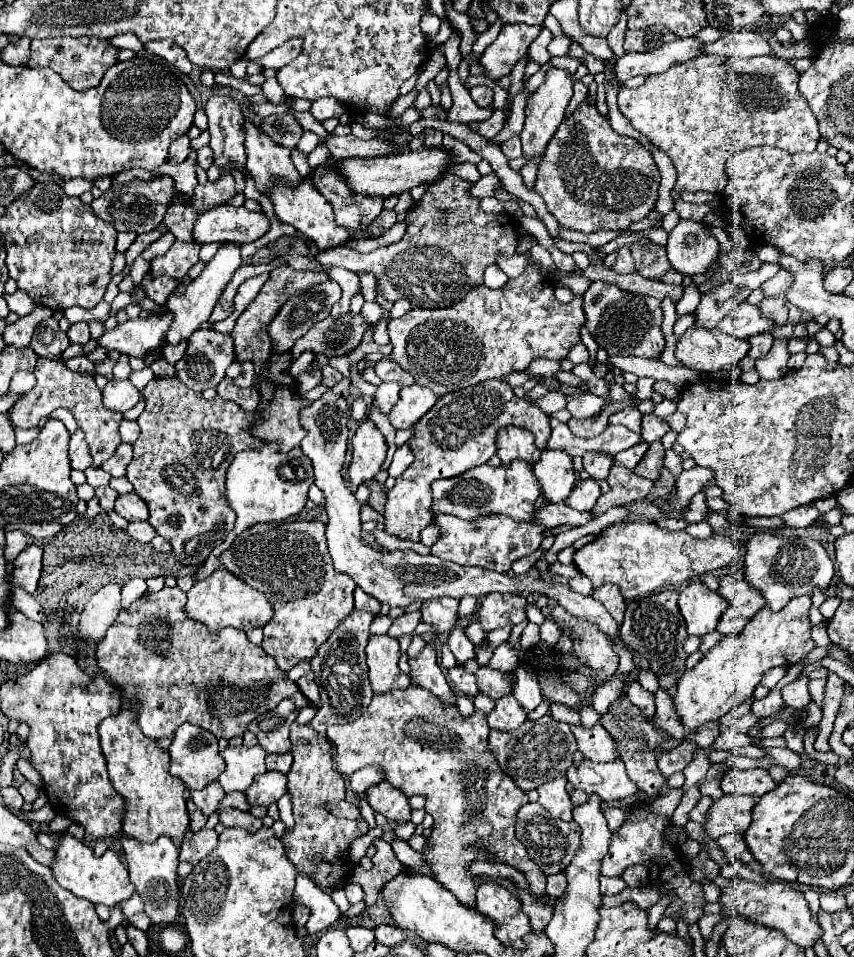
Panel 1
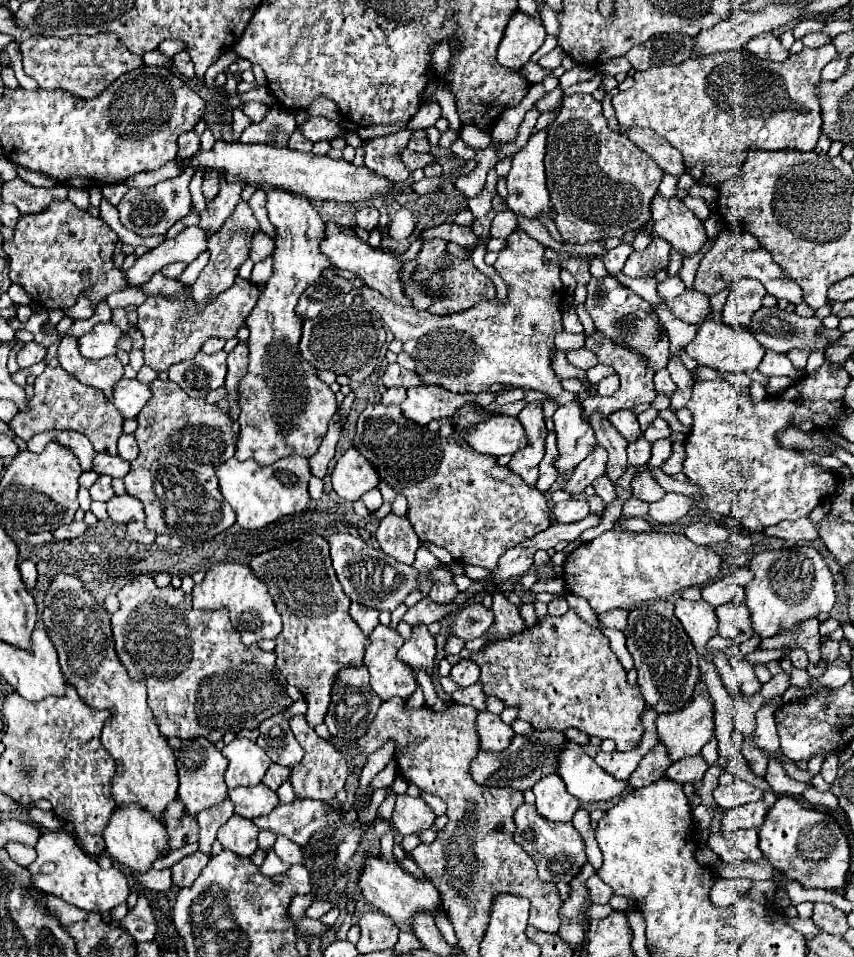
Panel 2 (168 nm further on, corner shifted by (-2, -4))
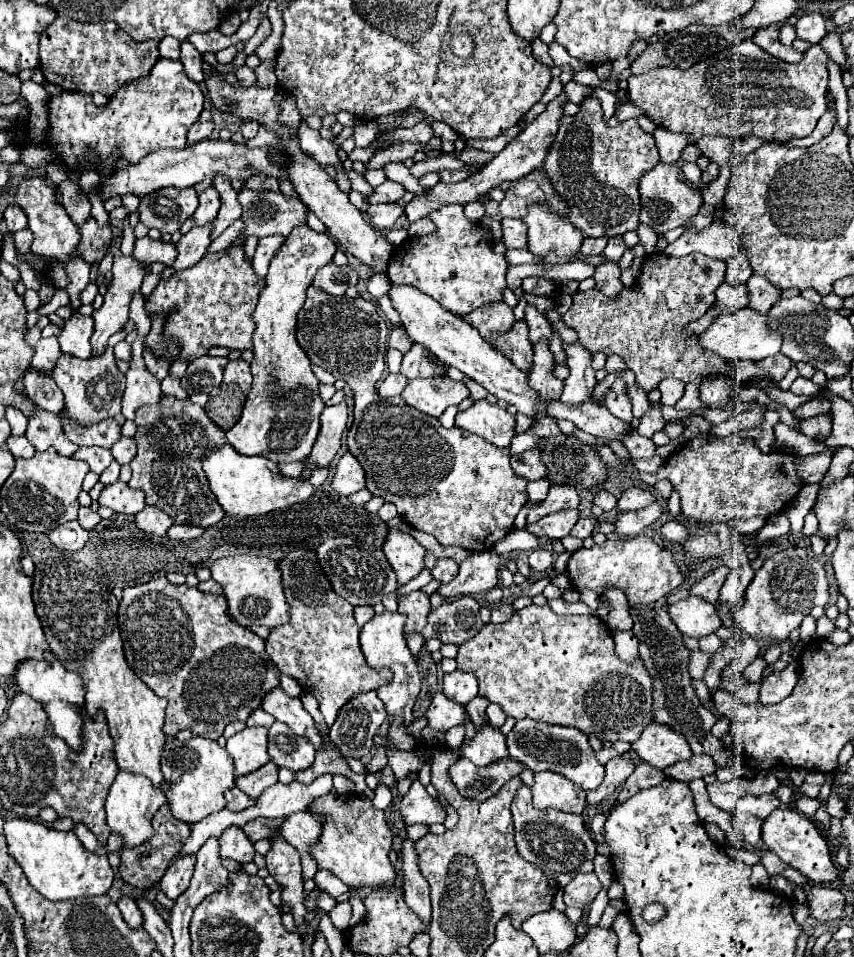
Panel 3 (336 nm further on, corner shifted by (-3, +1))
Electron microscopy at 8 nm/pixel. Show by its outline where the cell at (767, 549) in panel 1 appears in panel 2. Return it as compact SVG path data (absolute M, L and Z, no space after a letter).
M794 546L784 550L764 550L750 562L754 580L746 586L746 606L750 608L752 628L760 638L778 634L780 626L792 628L796 622L820 612L830 612L834 606L834 580L818 550Z

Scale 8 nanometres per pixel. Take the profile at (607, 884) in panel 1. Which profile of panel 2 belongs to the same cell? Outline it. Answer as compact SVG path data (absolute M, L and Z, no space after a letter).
M596 874L586 880L586 886L590 890L590 898L594 900L594 904L608 904L610 898L614 896L612 888L608 884L604 884Z

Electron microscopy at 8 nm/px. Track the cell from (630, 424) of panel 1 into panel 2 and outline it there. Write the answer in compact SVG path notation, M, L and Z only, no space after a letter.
M618 410L614 414L610 414L610 424L628 440L628 442L634 442L642 436L642 430L640 430L640 424L638 424L638 418L636 418L636 412L632 410Z

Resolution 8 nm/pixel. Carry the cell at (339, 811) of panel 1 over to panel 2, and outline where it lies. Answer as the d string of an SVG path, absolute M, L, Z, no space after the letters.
M294 800L292 804L278 804L270 814L254 818L258 828L270 828L276 834L284 834L292 842L304 846L310 842L310 834L326 826L336 826L340 814L320 800Z

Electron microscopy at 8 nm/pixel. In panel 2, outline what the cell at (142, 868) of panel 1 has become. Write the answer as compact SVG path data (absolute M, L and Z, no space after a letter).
M128 804L126 808L116 808L114 816L110 818L110 824L104 830L104 842L106 852L120 864L132 868L134 872L148 872L156 860L162 858L162 852L168 848L166 840L166 828L156 822L146 810L142 810L138 804Z

